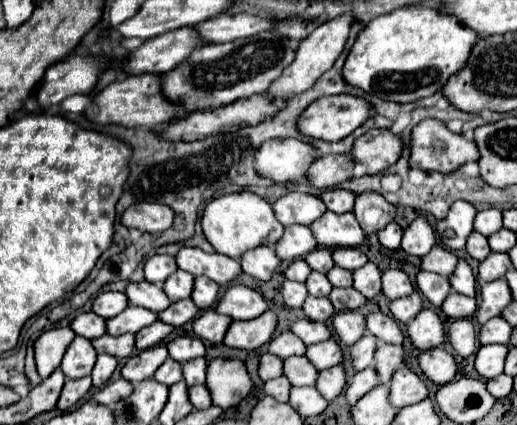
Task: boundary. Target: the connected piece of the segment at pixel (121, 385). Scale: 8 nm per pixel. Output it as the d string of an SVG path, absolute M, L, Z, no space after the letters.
M119 378L119 380L109 382L107 386L103 386L103 390L99 388L99 390L91 396L91 400L97 402L97 404L109 406L109 404L115 404L117 400L127 398L131 392L133 392L133 384L127 382L127 380L123 380L123 378Z

